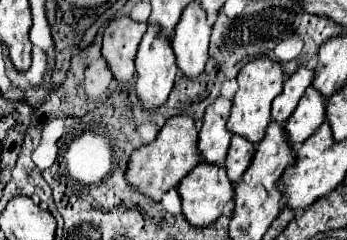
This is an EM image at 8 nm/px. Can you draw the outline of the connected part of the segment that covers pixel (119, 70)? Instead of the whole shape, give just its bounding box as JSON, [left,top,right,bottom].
[102,16,146,82]

